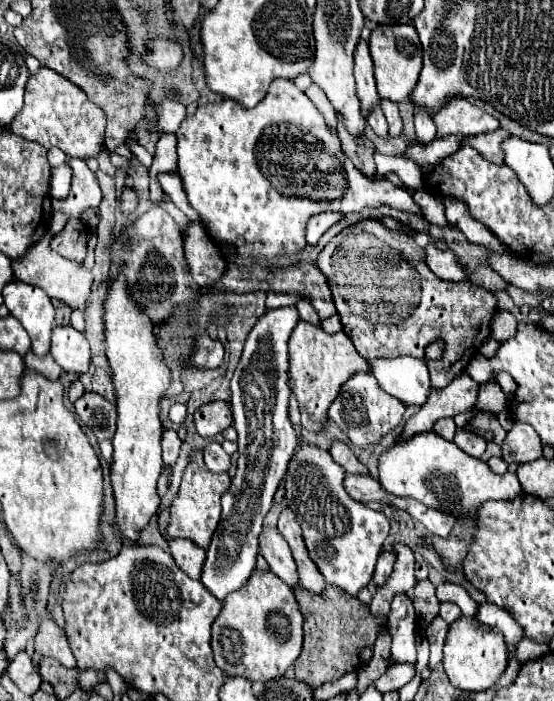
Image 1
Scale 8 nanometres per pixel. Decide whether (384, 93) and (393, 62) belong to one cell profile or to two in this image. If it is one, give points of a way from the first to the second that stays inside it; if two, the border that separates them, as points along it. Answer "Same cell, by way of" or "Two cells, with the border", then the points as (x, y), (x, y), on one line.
Same cell, by way of (385, 77)

